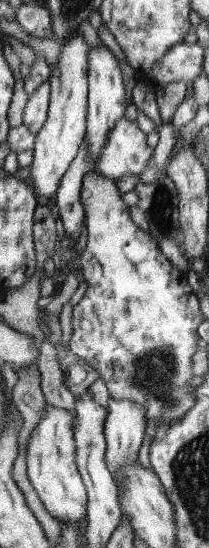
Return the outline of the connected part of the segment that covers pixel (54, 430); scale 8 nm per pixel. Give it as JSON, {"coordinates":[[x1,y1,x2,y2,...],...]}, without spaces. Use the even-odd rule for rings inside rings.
{"coordinates":[[46,402,45,415,38,422,38,426,32,430,32,436,28,438,26,471,34,491,46,510,60,524,79,526,82,517,87,515,88,494,76,465,72,420,70,411,48,405]]}

